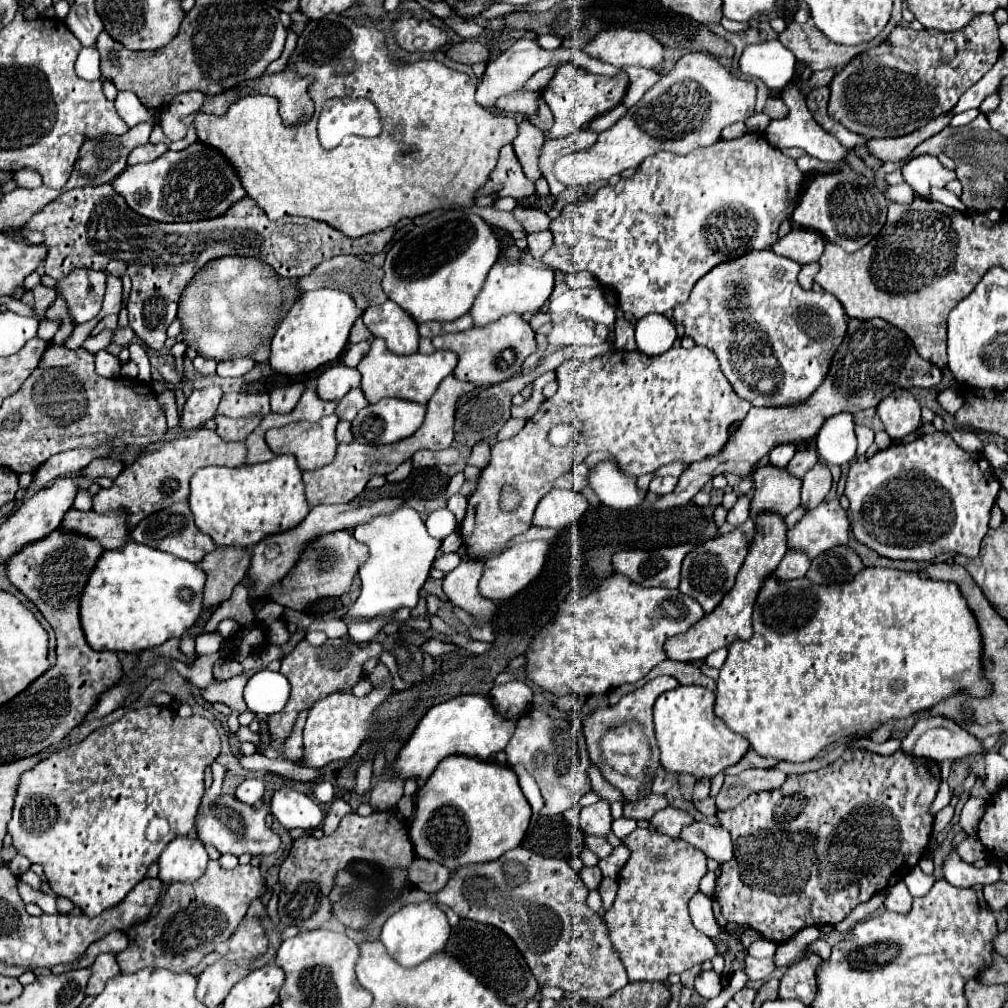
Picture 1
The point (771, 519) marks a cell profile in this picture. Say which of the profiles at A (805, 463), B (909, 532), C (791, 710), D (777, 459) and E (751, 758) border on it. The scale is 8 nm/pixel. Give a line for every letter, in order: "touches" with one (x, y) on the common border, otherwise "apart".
A: apart
B: apart
C: touches (751, 614)
D: apart
E: apart

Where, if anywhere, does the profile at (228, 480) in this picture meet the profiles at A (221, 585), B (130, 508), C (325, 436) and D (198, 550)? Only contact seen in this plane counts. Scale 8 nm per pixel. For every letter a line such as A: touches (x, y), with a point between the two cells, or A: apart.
A: touches (235, 546)
B: touches (205, 466)
C: touches (294, 458)
D: touches (198, 528)

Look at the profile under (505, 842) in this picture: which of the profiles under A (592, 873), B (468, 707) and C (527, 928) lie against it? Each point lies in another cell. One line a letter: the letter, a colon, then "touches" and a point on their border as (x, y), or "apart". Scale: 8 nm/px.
A: apart
B: touches (449, 756)
C: touches (486, 861)

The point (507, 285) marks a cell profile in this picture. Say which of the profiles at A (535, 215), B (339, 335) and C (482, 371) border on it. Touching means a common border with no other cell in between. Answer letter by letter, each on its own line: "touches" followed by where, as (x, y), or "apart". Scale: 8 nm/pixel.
A: apart
B: apart
C: touches (498, 318)

